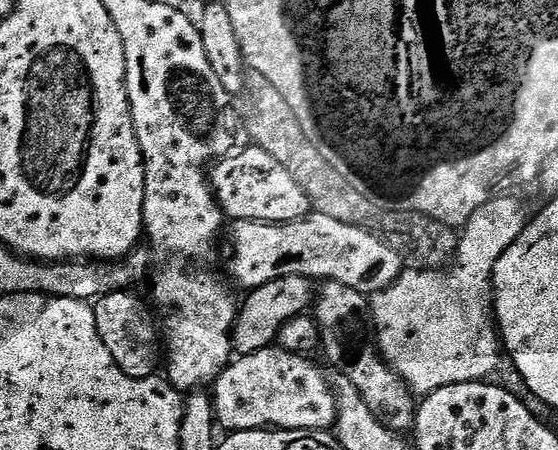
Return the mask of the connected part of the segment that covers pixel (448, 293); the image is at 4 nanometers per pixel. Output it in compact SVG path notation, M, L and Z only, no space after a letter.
M513 196L492 197L487 204L479 207L479 211L475 211L475 215L460 230L457 256L444 272L409 267L395 283L391 283L391 287L382 293L372 294L371 325L375 330L377 348L393 372L409 384L409 390L415 395L439 391L439 387L455 383L492 378L492 373L501 365L501 357L503 361L503 342L493 311L493 272L503 251L519 239L527 224L525 205Z

